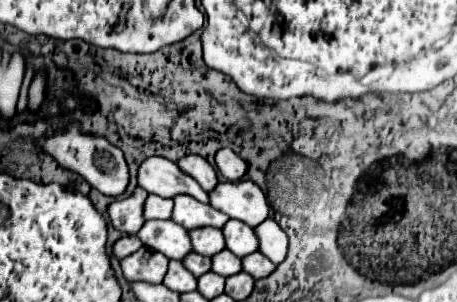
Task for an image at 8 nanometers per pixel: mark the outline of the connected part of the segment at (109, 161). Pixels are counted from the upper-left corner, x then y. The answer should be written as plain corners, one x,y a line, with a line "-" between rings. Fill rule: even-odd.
71,124
63,134
41,140
41,146
47,154
51,154
63,168
81,174
93,188
103,192
105,196
121,196
129,184
129,168
123,158
123,152
109,144
105,138
95,138
79,132
79,124

